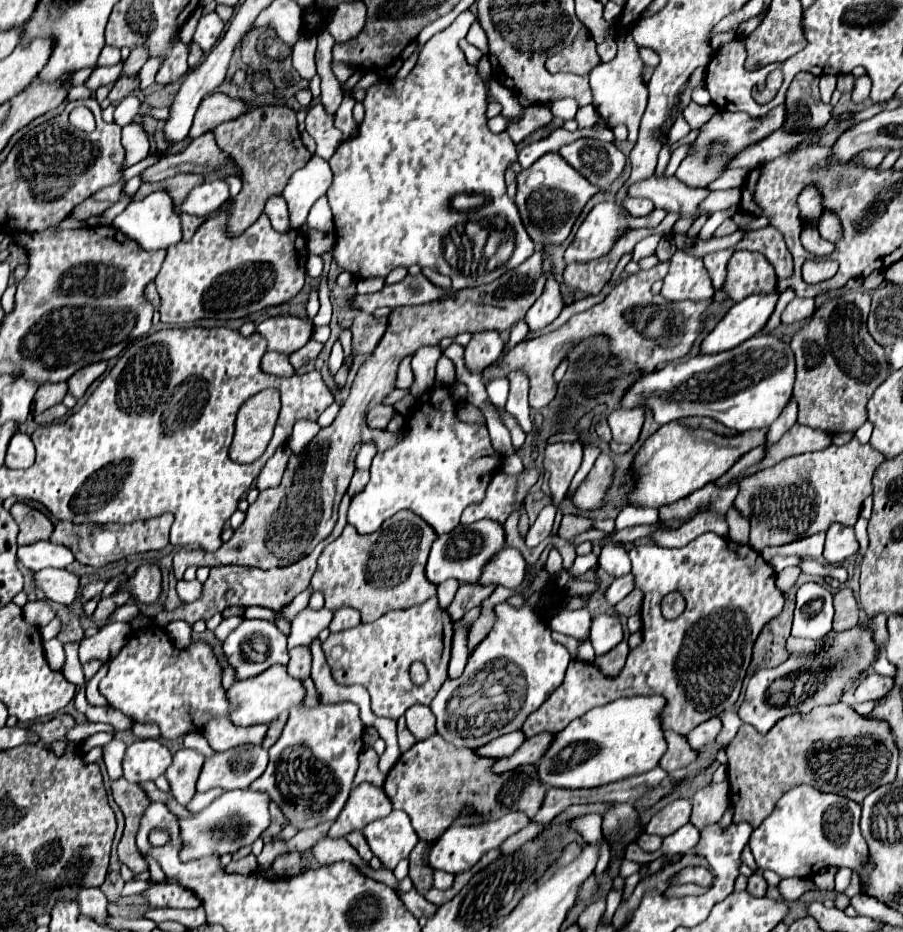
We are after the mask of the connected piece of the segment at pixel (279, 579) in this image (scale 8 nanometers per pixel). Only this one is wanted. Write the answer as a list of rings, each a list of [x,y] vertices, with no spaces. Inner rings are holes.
[[[344,495],[342,503],[340,503],[340,513],[338,513],[338,523],[334,527],[334,531],[310,553],[306,555],[304,559],[288,565],[288,567],[276,567],[276,569],[258,569],[258,567],[244,567],[244,565],[222,565],[222,567],[212,567],[210,569],[210,577],[208,581],[204,583],[204,595],[194,601],[194,603],[188,603],[188,605],[182,605],[178,607],[176,611],[162,611],[160,615],[154,617],[154,623],[158,627],[166,627],[170,621],[176,621],[176,619],[184,619],[186,623],[194,623],[198,619],[204,619],[208,621],[214,613],[220,613],[224,611],[226,607],[230,605],[238,605],[238,607],[252,607],[252,605],[260,605],[260,607],[268,607],[268,609],[280,609],[284,607],[286,603],[290,603],[300,591],[304,591],[308,585],[310,585],[310,579],[316,571],[316,559],[320,557],[322,549],[332,543],[344,529],[346,525],[346,513],[348,513],[348,505],[350,505],[350,497]],[[228,589],[234,589],[234,597],[232,599],[226,599],[224,593]]]

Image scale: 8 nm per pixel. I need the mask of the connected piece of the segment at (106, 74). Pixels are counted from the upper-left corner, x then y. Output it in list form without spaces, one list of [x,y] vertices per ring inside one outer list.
[[[122,61],[114,67],[96,67],[92,71],[92,75],[86,79],[84,87],[88,87],[90,91],[96,91],[100,85],[108,85],[108,83],[116,81],[120,75],[120,69],[122,69]]]

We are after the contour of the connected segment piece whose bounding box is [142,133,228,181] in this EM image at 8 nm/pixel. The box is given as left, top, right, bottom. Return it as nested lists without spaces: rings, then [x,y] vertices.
[[[204,133],[196,137],[182,153],[178,155],[166,155],[156,165],[148,167],[142,175],[144,181],[162,181],[166,177],[178,175],[178,173],[202,173],[208,177],[212,167],[224,165],[228,153],[220,151],[214,133]]]

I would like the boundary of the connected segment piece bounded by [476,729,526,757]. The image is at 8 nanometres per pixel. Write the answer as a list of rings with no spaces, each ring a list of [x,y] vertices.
[[[518,729],[514,733],[508,733],[504,737],[498,737],[498,739],[490,741],[488,745],[484,745],[484,747],[480,747],[476,751],[486,757],[508,757],[508,755],[512,755],[524,743],[524,739],[526,737],[524,737],[522,729]]]

